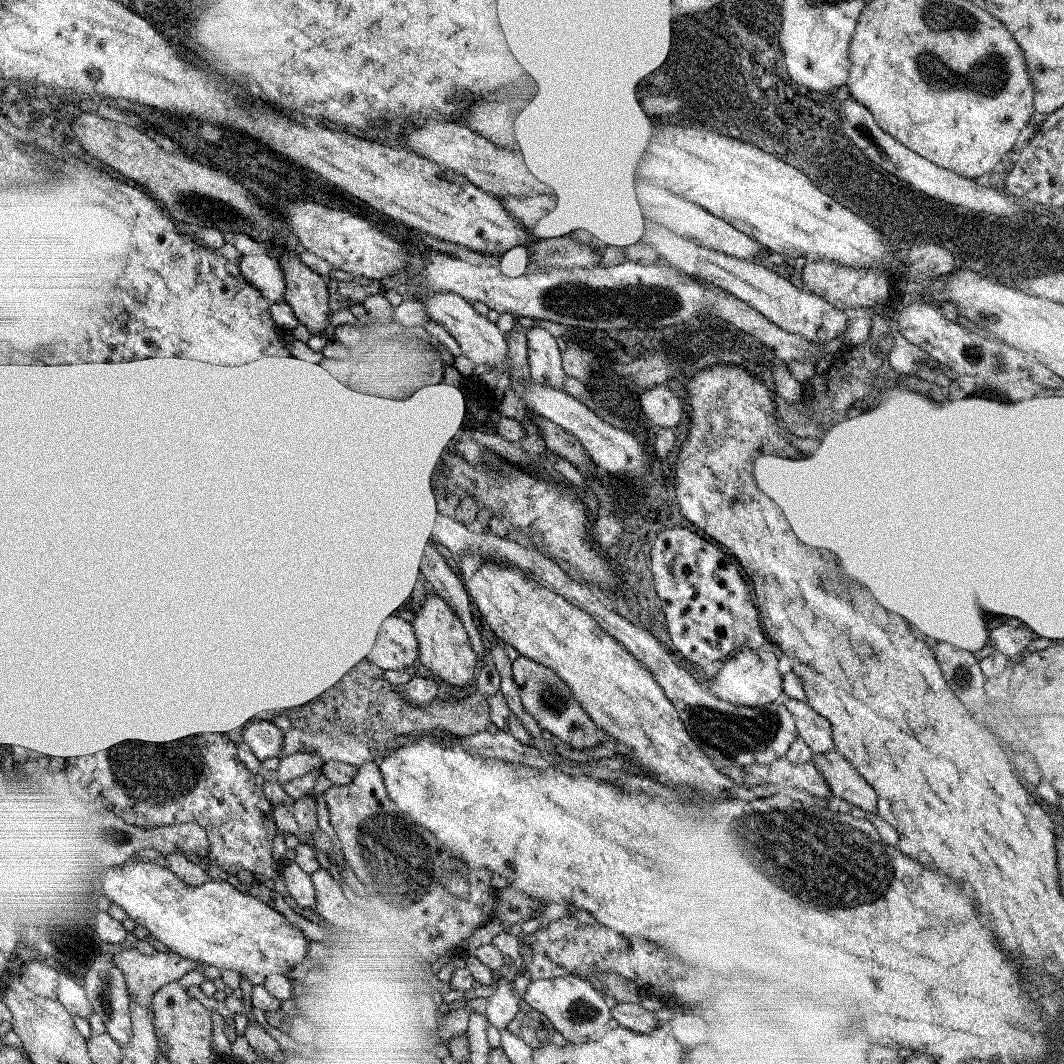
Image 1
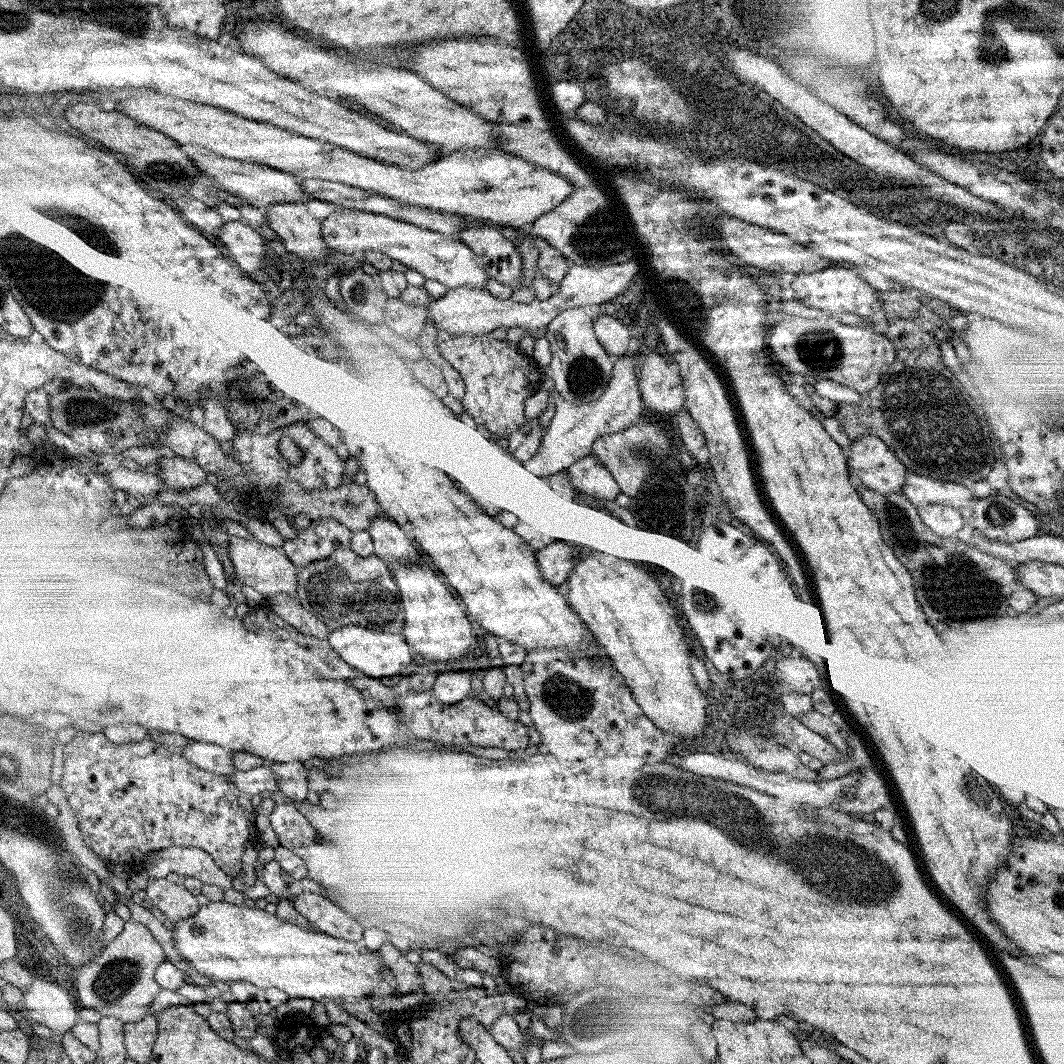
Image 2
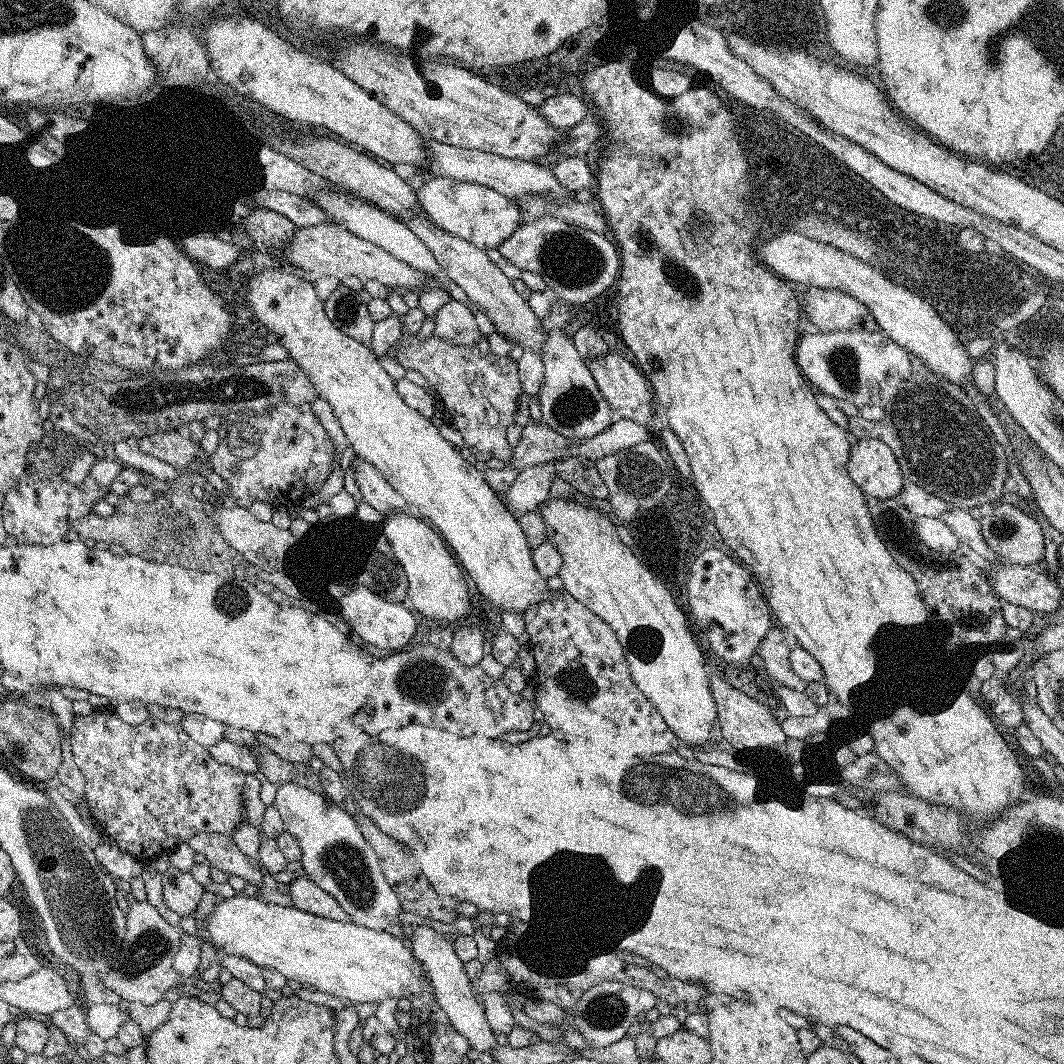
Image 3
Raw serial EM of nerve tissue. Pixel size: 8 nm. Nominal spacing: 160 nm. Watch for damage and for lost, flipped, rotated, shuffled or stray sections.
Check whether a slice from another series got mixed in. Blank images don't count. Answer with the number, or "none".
none

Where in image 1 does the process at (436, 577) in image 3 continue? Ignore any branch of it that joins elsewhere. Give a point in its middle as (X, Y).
(445, 649)

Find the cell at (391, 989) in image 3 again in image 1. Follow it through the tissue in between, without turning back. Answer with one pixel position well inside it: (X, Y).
(215, 924)

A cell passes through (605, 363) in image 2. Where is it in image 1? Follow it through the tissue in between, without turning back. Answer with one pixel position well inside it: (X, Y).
(546, 364)

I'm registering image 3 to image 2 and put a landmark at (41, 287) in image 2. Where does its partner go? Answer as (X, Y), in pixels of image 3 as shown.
(42, 280)

